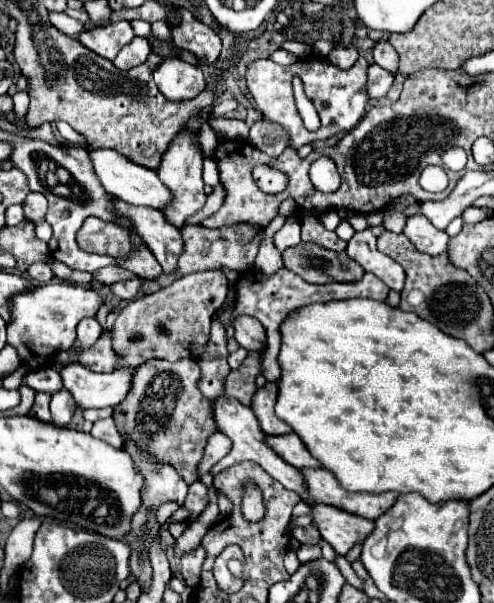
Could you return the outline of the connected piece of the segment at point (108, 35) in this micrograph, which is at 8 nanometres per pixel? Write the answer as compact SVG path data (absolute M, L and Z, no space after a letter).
M124 20L114 22L112 26L102 30L84 30L78 36L82 46L86 46L88 50L96 52L106 60L114 60L116 54L122 50L122 46L130 44L132 38L134 38L134 30Z

